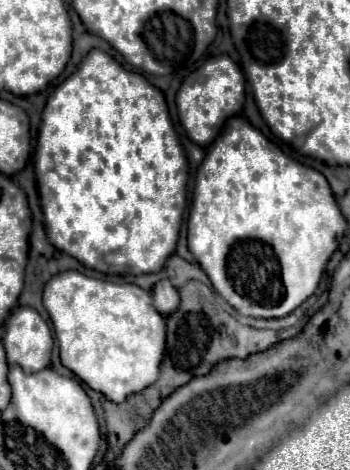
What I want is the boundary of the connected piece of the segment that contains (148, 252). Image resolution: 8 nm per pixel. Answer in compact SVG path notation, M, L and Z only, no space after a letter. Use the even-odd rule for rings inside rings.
M92 49L84 61L82 67L68 77L58 91L48 99L44 113L42 113L42 127L38 133L38 145L36 145L36 155L34 155L34 165L38 171L38 191L40 191L40 205L42 213L46 219L46 231L48 239L54 247L60 251L76 257L82 265L96 269L100 273L110 273L110 275L142 275L142 273L156 273L162 269L166 259L174 253L178 233L180 233L180 223L184 207L186 207L186 184L188 180L188 163L186 155L178 143L176 131L170 120L170 113L161 91L146 81L146 77L126 71L116 59L112 59L108 53L100 49Z

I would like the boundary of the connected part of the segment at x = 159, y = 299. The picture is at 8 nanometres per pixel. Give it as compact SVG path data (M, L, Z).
M168 279L158 281L152 289L152 295L154 295L154 307L160 315L168 315L168 313L176 311L176 307L180 305L178 289L174 289Z

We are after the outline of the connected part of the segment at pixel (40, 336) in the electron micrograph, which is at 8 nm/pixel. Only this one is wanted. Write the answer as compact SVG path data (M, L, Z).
M16 307L6 321L4 349L10 365L20 365L24 373L36 373L50 365L52 333L40 313L32 307Z

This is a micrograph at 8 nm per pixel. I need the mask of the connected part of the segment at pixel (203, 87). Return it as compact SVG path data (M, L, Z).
M222 55L222 57L212 57L204 63L202 69L198 69L194 75L190 75L178 95L176 95L176 105L178 109L178 115L180 115L180 123L182 127L186 129L188 137L192 141L196 141L198 145L202 147L208 147L214 137L216 137L216 131L218 127L232 115L240 113L242 111L242 105L244 105L244 85L246 85L246 79L242 75L242 69L228 57L228 55Z

